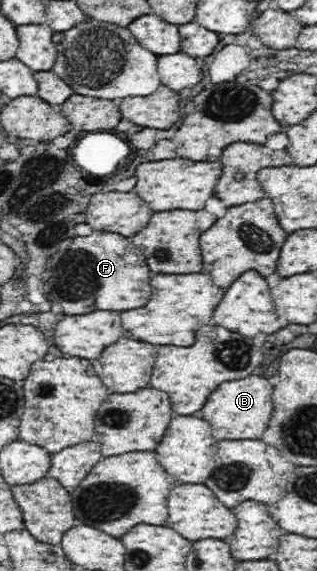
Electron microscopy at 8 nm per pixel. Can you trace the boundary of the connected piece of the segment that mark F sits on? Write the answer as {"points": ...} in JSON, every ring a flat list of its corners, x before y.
{"points":[[107,231,94,232,88,236,78,236,60,263,56,265,55,276,49,286,48,295,52,301,63,307,66,316,84,315,96,311,128,311,146,305,150,299,150,269,142,251,134,245,132,237,124,237,117,233]]}

